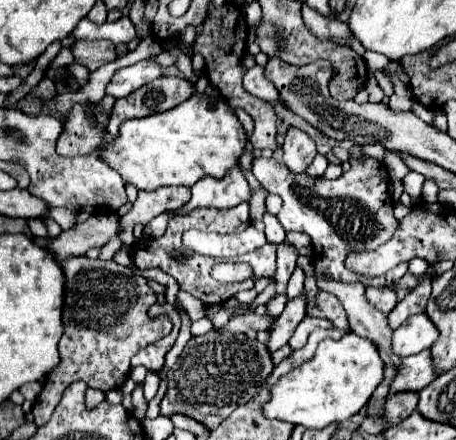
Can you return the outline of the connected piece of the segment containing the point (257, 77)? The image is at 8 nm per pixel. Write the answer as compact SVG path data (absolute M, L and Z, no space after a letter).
M254 65L252 69L248 69L248 73L244 77L244 85L246 85L248 93L252 93L254 97L260 97L260 99L264 99L268 103L274 103L280 97L274 83L266 81L264 67L260 67L260 65Z

